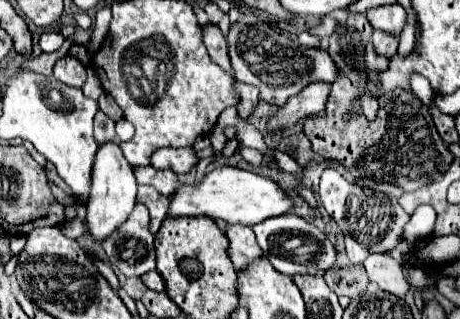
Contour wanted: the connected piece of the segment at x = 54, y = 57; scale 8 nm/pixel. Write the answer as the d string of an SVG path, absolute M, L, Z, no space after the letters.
M67 38L67 40L63 42L63 46L61 46L57 52L53 52L53 54L41 54L39 58L29 58L29 60L23 62L23 68L31 68L33 72L51 76L51 74L53 74L53 66L55 66L55 62L57 62L59 58L63 58L63 56L69 52L71 44L73 44L73 40Z

